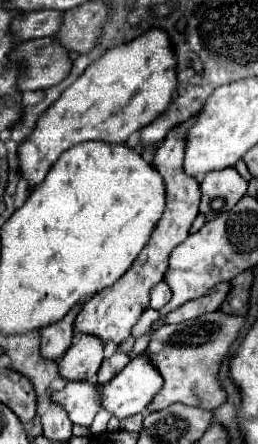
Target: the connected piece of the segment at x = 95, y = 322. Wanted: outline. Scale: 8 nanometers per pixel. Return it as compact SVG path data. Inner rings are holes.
M187 125L173 127L163 139L163 143L159 145L155 159L153 159L153 165L161 171L167 183L167 211L161 217L161 223L157 223L157 231L153 233L153 239L149 239L149 243L145 245L145 251L141 251L141 255L137 257L137 263L133 263L133 267L129 267L129 271L125 271L125 275L117 283L113 283L113 287L105 287L105 291L99 291L97 295L89 297L83 303L83 309L79 303L73 307L73 311L69 311L69 315L65 315L65 319L59 319L57 323L51 323L41 329L41 353L45 355L45 359L61 359L61 355L73 343L71 339L75 331L91 333L91 335L101 337L103 341L115 341L115 343L121 343L131 335L131 327L137 323L139 315L149 305L149 291L157 283L161 283L165 277L171 251L181 241L187 239L189 229L195 217L199 215L201 185L195 177L187 175L183 169L183 159L185 159L185 149L187 149L187 131L189 131Z

